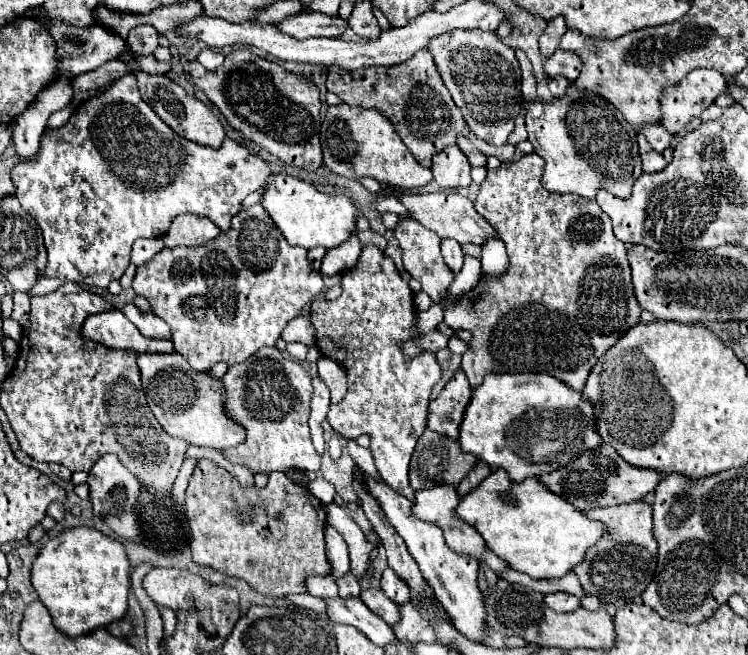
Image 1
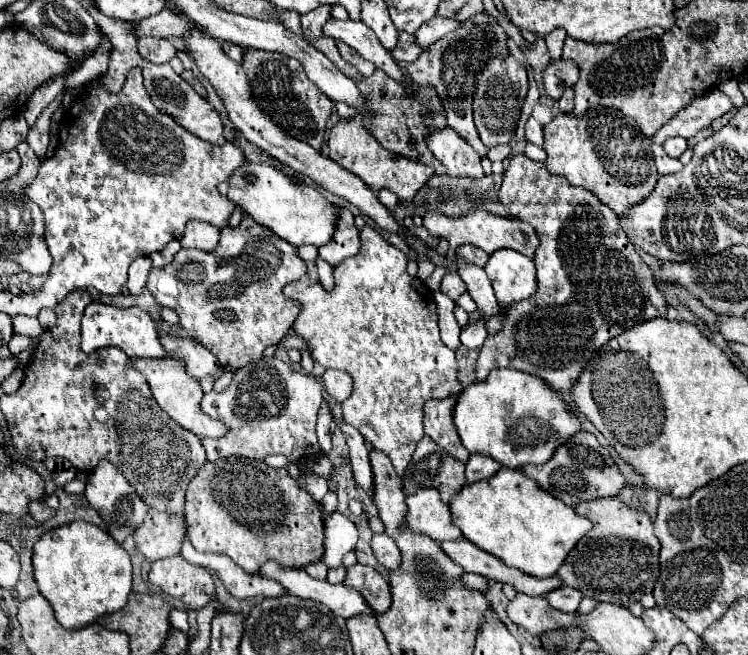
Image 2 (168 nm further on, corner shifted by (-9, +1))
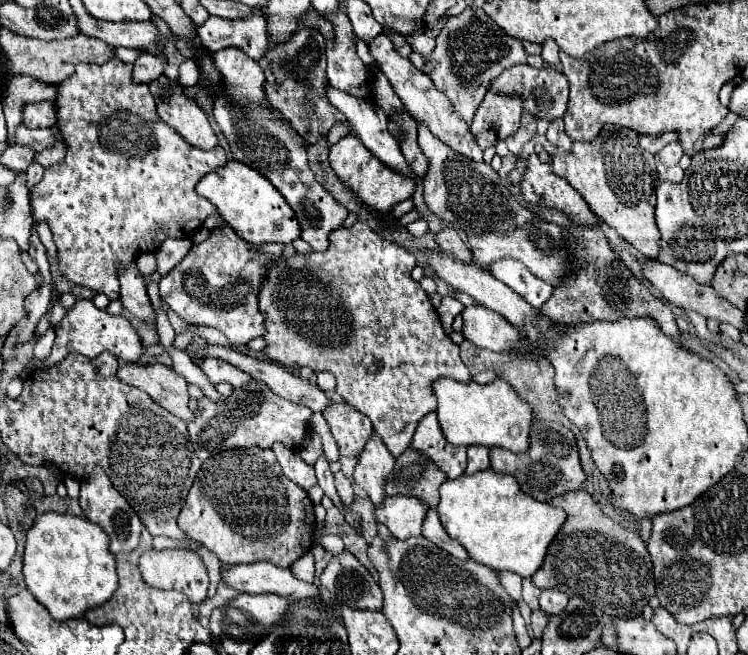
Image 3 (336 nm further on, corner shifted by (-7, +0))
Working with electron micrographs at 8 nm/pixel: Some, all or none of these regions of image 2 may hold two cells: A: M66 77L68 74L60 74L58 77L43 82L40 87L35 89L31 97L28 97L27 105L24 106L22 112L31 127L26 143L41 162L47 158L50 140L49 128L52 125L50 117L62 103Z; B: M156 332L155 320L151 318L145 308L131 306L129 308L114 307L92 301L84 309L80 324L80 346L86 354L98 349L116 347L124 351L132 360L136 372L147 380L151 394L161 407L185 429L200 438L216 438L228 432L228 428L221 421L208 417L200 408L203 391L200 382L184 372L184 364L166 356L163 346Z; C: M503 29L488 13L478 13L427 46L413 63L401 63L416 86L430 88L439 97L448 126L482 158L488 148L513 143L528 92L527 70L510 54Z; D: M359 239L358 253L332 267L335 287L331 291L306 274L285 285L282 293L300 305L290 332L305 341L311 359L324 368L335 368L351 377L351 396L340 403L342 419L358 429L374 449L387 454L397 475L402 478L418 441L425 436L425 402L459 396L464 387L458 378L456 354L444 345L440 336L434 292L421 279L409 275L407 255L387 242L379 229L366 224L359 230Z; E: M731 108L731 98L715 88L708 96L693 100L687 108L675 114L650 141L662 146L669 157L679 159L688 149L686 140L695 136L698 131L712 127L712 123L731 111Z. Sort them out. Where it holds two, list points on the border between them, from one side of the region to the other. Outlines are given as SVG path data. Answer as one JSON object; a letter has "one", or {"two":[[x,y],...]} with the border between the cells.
{"A":{"two":[[63,92],[42,111],[30,126]]},"B":{"two":[[166,356],[157,358],[138,356],[132,360]]},"C":{"two":[[510,54],[505,58],[490,59],[474,90],[473,122],[487,148]]},"D":"one","E":{"two":[[686,139],[681,136],[671,136],[661,145]]}}

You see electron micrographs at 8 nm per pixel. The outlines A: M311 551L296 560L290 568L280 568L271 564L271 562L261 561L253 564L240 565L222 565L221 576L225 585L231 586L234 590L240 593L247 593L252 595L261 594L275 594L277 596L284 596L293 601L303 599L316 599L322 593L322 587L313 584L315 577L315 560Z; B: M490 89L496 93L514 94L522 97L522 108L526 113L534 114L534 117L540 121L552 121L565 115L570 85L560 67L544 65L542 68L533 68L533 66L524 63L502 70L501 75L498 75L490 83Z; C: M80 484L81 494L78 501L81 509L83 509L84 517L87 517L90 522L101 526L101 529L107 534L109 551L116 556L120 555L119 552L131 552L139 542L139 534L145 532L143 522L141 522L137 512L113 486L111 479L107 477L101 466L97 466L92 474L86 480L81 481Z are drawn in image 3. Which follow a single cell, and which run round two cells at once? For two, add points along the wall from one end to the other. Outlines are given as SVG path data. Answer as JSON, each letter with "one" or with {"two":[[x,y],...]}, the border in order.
{"A":{"two":[[289,569],[297,577],[312,583]]},"B":"one","C":"one"}

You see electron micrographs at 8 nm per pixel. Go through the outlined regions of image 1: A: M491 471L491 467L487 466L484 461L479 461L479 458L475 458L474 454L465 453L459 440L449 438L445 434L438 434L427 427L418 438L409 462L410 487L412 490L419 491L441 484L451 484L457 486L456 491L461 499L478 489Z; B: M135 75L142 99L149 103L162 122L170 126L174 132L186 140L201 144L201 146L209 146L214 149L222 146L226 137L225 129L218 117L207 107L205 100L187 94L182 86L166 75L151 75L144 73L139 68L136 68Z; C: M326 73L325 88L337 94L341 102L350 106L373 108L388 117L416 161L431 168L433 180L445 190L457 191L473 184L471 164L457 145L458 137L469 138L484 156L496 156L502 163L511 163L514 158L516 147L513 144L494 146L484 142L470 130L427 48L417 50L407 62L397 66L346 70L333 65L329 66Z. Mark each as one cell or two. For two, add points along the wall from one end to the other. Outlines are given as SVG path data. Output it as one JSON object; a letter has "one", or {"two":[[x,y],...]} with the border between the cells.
{"A":{"two":[[479,461],[457,484],[457,487]]},"B":"one","C":{"two":[[456,145],[448,145],[438,151],[432,157],[431,167]]}}

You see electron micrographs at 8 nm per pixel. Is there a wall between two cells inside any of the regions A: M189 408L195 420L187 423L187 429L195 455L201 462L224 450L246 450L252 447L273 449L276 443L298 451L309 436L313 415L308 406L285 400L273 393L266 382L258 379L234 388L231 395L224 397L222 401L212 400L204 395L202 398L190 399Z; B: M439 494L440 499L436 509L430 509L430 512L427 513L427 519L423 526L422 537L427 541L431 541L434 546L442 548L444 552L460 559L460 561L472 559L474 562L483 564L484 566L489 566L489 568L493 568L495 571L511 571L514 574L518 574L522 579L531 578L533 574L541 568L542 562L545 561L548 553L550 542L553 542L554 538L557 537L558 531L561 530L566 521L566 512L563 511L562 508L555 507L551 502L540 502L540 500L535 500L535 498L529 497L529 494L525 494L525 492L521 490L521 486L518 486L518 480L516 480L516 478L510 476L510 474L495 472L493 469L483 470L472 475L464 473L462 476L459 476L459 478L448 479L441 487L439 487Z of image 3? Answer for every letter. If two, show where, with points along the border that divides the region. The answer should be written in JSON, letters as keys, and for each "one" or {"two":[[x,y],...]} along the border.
{"A":"one","B":{"two":[[436,509],[435,511],[444,529],[463,547],[470,558]]}}

